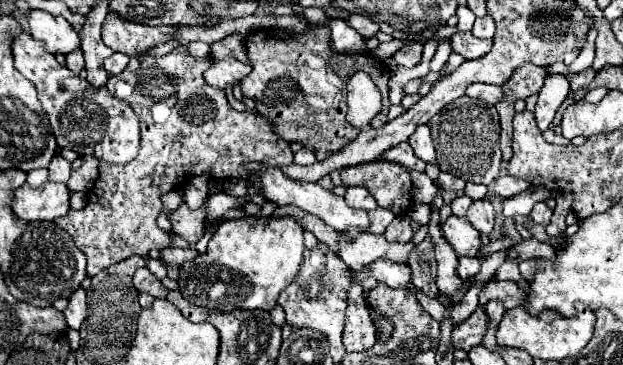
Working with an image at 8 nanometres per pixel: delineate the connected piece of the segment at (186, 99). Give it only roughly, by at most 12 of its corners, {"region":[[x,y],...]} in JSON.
{"region":[[185,49],[109,79],[139,153],[54,220],[89,277],[171,247],[161,195],[293,163]]}

